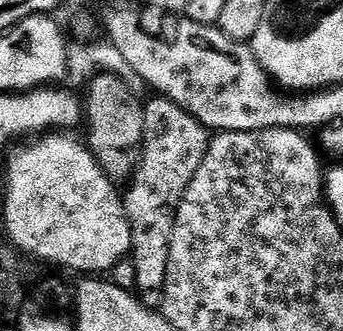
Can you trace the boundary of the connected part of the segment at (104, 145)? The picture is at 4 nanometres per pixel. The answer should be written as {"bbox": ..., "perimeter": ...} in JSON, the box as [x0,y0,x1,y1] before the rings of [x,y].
{"bbox":[81,73,144,184],"perimeter":[[[97,73],[87,82],[85,92],[87,95],[84,93],[81,101],[86,115],[85,126],[88,126],[86,145],[108,180],[116,184],[130,183],[143,157],[144,103],[139,102],[140,95],[131,91],[115,74]]]}

